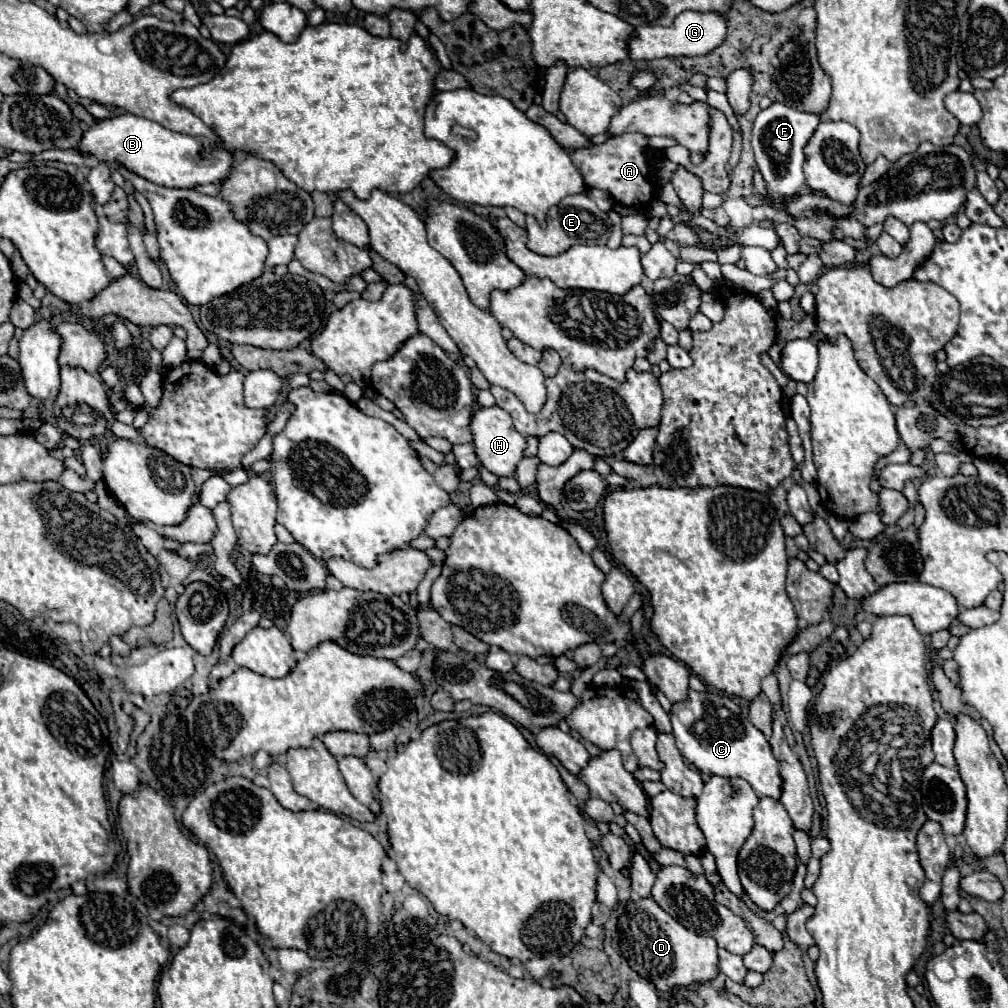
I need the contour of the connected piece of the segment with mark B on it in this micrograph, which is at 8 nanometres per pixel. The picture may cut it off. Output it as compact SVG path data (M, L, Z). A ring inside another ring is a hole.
M127 112L113 118L97 120L91 128L83 132L77 150L81 154L95 156L99 162L119 164L137 176L167 188L193 188L197 184L217 184L233 168L233 158L227 150L207 146L199 138L167 130L153 120L139 118ZM201 150L207 150L209 154L201 156Z

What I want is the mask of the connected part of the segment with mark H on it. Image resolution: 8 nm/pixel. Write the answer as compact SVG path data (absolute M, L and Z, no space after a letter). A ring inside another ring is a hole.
M499 406L477 408L477 410L471 414L469 430L471 430L471 436L473 436L473 448L475 448L475 454L477 454L479 462L481 462L489 472L493 472L495 476L513 476L515 464L523 458L525 438L513 428L511 414L505 412L505 410L499 408Z

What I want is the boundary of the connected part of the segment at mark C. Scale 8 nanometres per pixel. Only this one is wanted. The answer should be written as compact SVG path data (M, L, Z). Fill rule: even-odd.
M687 690L685 700L673 702L669 718L679 752L699 772L709 776L719 774L729 778L743 778L759 796L769 796L775 800L781 796L779 764L771 754L767 738L747 718L741 716L739 706L729 696L719 696L719 692L711 690Z

